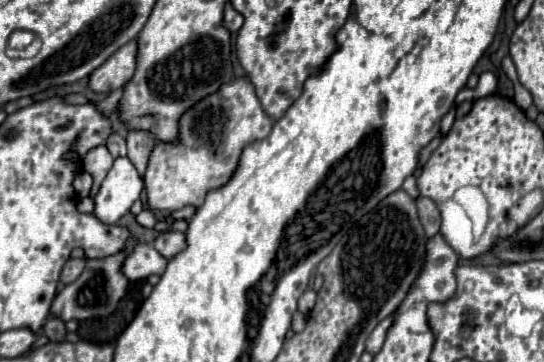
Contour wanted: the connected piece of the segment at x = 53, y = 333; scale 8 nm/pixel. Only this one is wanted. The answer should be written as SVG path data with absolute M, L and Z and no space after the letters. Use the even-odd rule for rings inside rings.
M50 316L46 324L42 326L42 332L52 340L52 342L62 342L66 336L66 328L64 328L64 320L58 320L58 316Z

